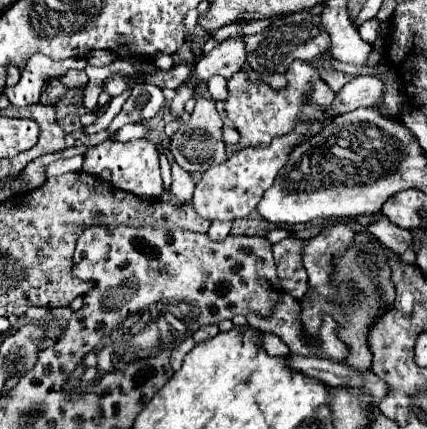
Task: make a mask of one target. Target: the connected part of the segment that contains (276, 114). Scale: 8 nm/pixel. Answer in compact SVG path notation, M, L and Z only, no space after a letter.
M300 60L294 62L290 70L286 72L286 78L288 78L288 86L280 92L268 88L266 84L248 82L244 72L236 72L228 80L230 98L224 102L224 106L226 106L228 118L234 122L234 128L242 136L240 144L232 148L230 152L238 152L248 146L252 148L268 146L272 138L286 134L298 122L308 122L310 118L318 118L318 114L322 114L322 110L326 110L326 106L330 106L330 102L334 100L334 92L320 80L318 72L310 68L306 62L300 62Z

